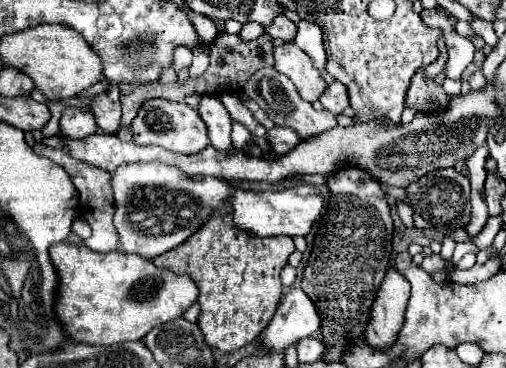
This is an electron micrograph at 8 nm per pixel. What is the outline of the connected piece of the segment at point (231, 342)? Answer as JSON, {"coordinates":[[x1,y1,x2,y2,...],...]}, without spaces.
{"coordinates":[[213,215,187,243,155,257,153,263,173,269,179,275,185,273,197,283,201,291,197,299,201,305,199,327,205,333,205,341,213,349,235,351,251,343,271,321,283,295,279,273,293,251,295,245,291,237,273,235,271,239,255,239,255,235,233,227,231,215]]}

